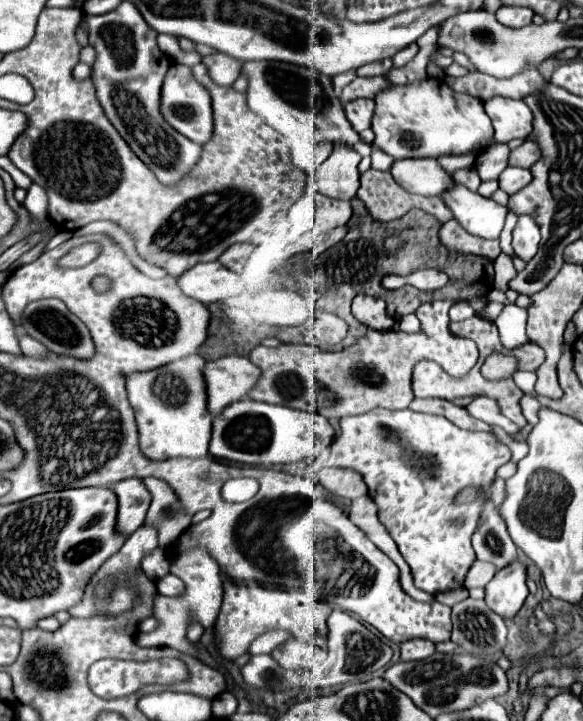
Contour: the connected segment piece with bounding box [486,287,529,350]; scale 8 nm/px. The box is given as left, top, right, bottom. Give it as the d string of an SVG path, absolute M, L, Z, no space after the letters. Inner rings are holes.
M495 287L489 291L486 297L491 302L501 302L505 306L503 312L495 320L503 346L508 350L512 350L527 343L529 341L526 335L527 310L511 304L505 298L505 293Z

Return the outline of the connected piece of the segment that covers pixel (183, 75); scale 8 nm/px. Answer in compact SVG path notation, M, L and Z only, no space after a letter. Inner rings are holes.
M173 64L165 76L163 82L163 94L161 94L161 114L165 120L183 136L197 144L209 142L213 136L213 110L211 110L211 96L203 84L199 84L191 72L189 66Z

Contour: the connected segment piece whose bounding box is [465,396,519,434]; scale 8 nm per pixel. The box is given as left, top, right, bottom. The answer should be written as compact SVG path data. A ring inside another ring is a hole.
M477 396L477 398L475 398L471 404L467 404L465 408L467 408L467 412L471 412L471 416L477 418L477 420L479 420L479 414L487 414L487 416L489 416L489 424L501 426L507 434L519 430L509 418L505 418L505 416L501 414L501 408L499 408L497 400L489 398L489 396Z

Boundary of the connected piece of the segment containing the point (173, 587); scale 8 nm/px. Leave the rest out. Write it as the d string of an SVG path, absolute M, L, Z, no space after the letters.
M167 574L157 582L157 590L165 596L179 596L185 590L185 584L175 574Z

